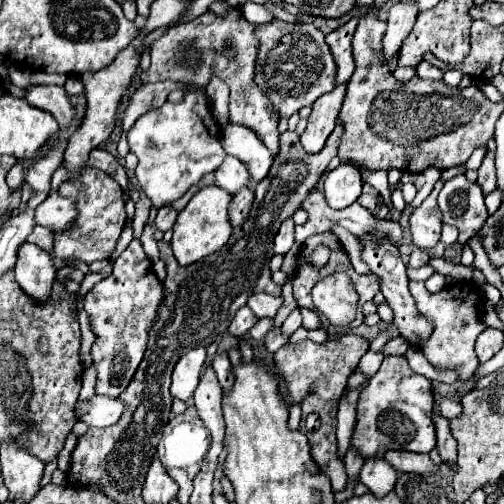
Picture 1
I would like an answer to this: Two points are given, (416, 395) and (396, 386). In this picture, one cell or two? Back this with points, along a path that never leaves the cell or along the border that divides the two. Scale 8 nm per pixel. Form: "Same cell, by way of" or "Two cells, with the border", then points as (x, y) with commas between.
Same cell, by way of (400, 397)

